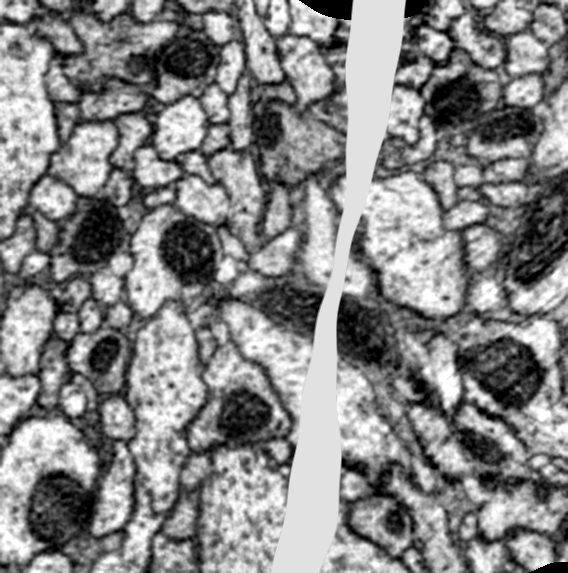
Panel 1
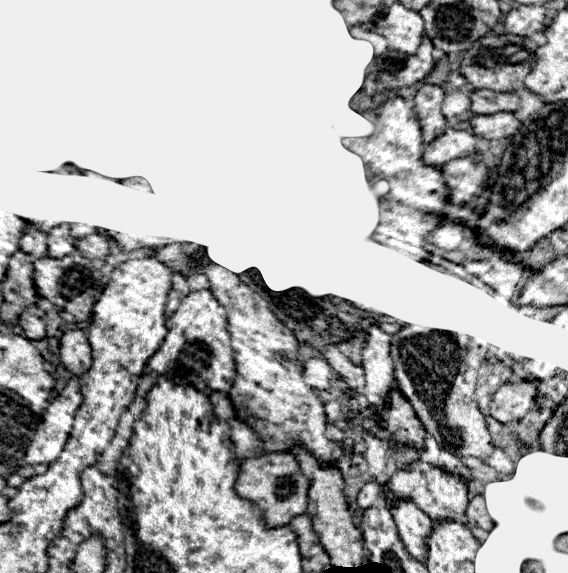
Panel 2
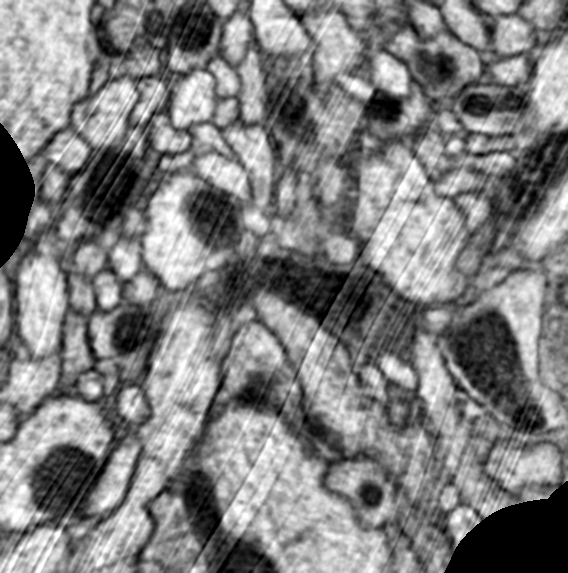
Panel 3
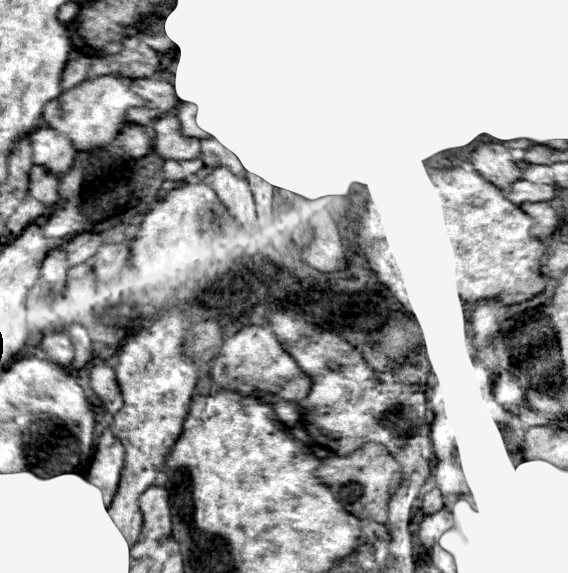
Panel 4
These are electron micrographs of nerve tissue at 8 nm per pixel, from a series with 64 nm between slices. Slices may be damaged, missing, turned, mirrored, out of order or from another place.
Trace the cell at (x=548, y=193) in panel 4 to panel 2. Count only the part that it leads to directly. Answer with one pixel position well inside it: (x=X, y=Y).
(x=451, y=145)

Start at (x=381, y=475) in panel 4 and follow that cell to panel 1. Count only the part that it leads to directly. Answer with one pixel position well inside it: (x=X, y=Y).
(x=383, y=519)

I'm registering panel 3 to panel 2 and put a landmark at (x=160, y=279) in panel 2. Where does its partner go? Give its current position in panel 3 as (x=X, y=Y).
(x=207, y=317)

